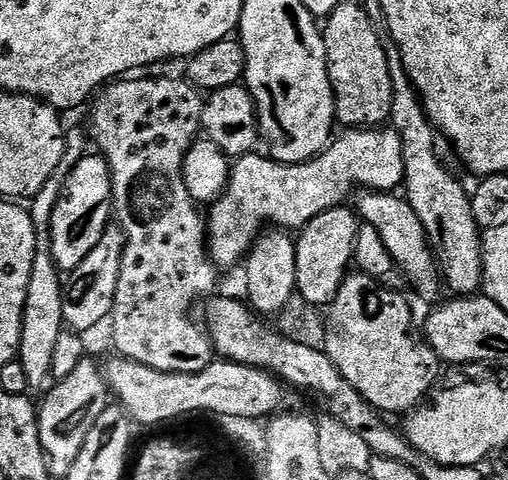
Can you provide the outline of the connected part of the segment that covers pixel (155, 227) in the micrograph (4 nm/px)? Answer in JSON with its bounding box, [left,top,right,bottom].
[87,77,219,372]

